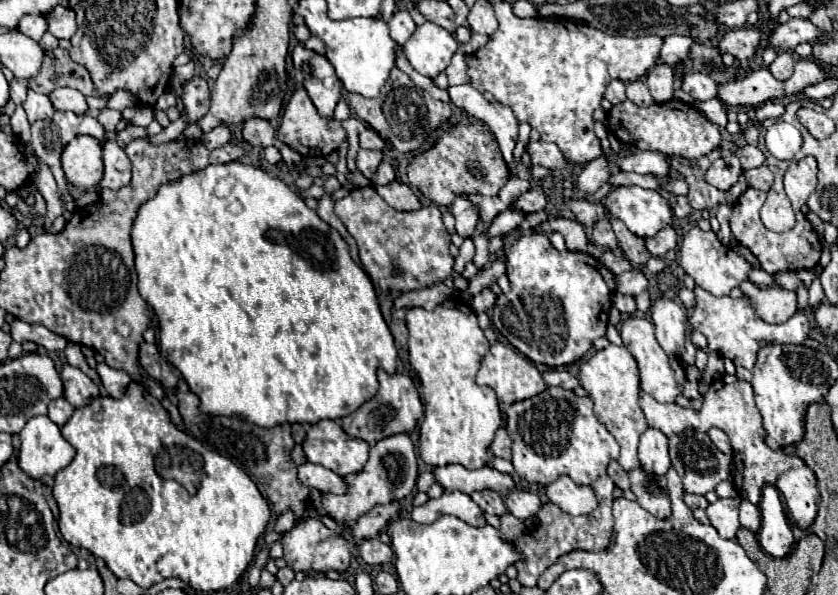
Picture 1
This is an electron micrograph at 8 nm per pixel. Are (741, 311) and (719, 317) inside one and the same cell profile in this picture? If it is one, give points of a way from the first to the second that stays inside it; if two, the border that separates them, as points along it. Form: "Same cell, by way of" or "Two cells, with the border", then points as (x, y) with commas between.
Same cell, by way of (733, 319)

